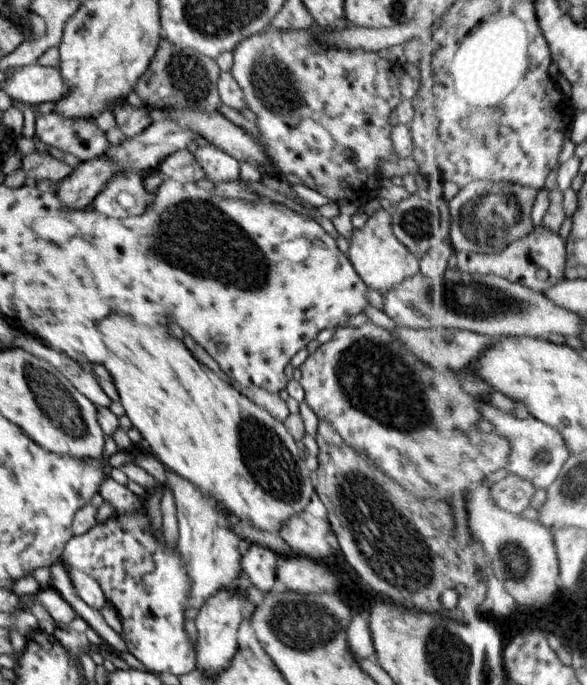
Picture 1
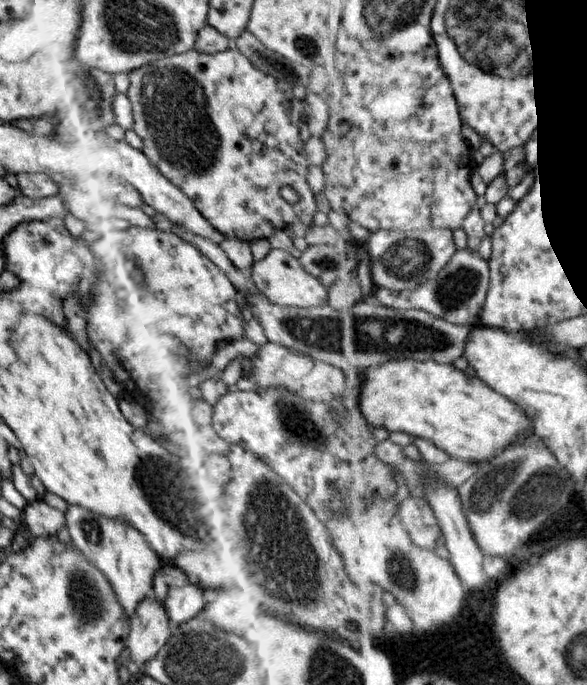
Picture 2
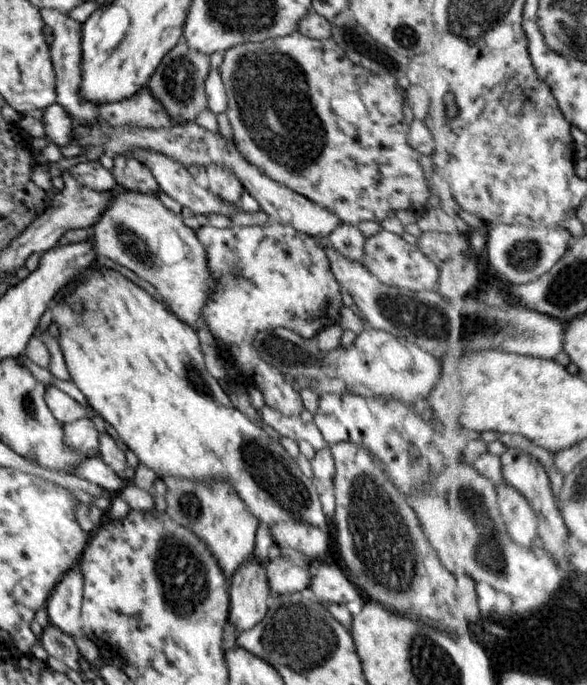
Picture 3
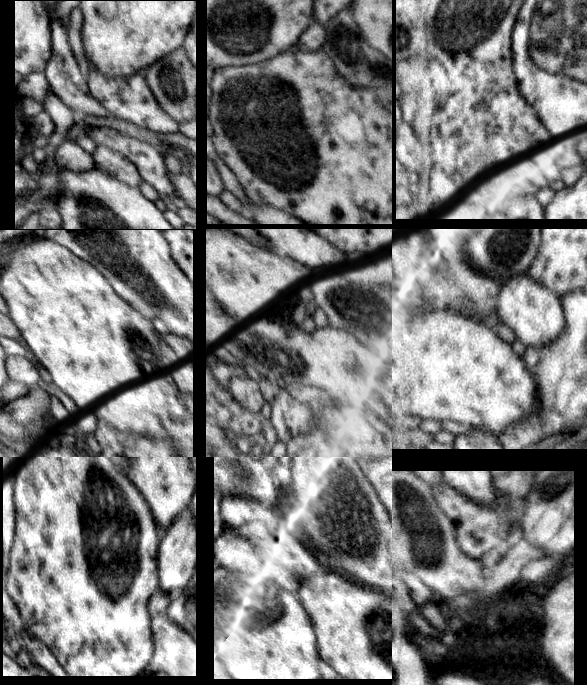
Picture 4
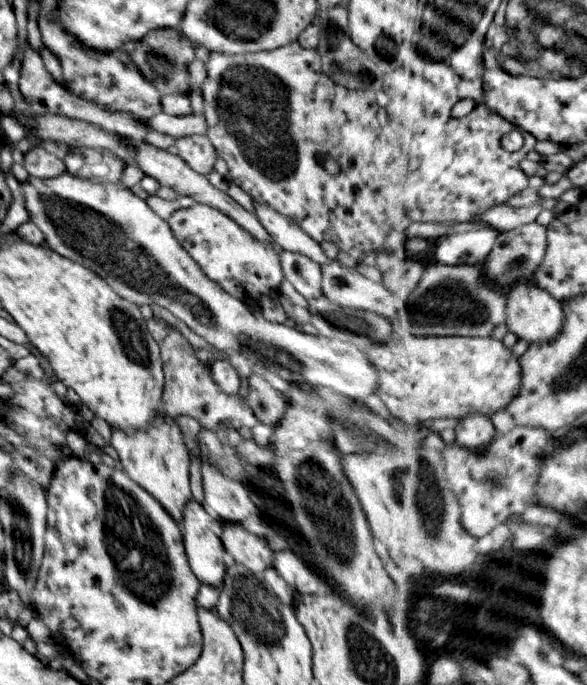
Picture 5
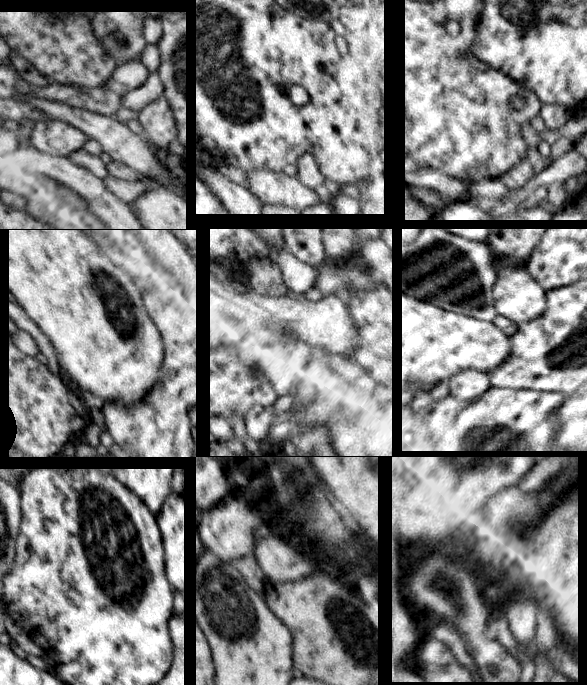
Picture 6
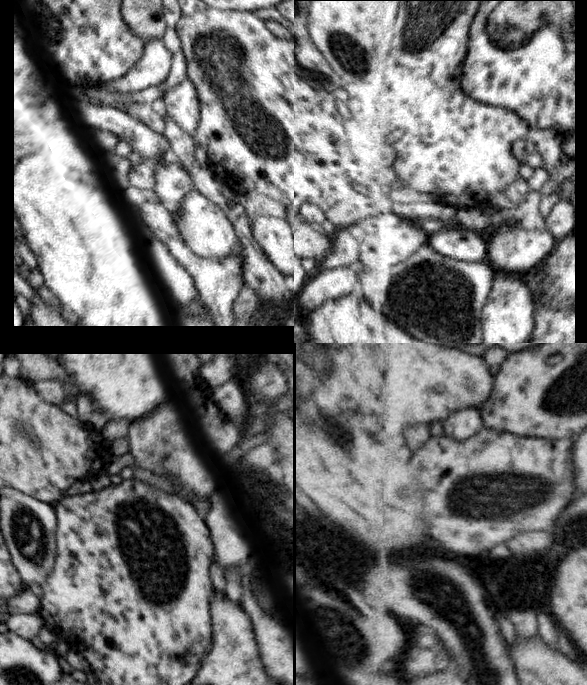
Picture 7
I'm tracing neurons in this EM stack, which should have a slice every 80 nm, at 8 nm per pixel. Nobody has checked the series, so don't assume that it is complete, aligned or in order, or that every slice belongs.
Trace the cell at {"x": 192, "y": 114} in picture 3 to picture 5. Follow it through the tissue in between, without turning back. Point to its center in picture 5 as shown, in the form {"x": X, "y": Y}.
{"x": 161, "y": 55}

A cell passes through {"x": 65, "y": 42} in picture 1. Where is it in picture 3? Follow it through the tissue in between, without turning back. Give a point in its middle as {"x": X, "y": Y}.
{"x": 123, "y": 42}

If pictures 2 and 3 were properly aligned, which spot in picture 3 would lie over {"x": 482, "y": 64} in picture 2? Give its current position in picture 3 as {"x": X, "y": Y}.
{"x": 574, "y": 55}

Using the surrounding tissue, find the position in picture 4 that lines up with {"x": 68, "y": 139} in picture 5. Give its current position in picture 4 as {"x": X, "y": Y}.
{"x": 94, "y": 139}

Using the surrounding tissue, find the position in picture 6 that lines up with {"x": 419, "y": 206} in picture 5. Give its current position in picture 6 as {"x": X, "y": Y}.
{"x": 414, "y": 153}

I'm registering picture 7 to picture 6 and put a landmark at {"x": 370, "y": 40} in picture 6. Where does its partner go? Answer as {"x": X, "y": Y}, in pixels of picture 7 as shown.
{"x": 380, "y": 108}

